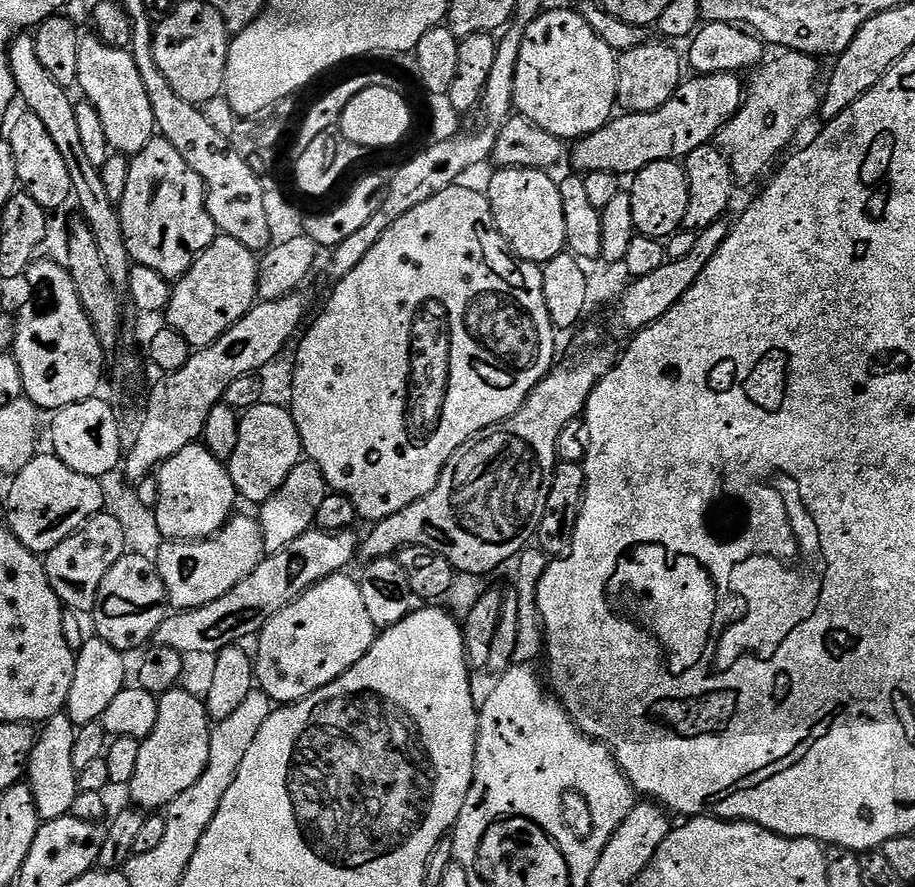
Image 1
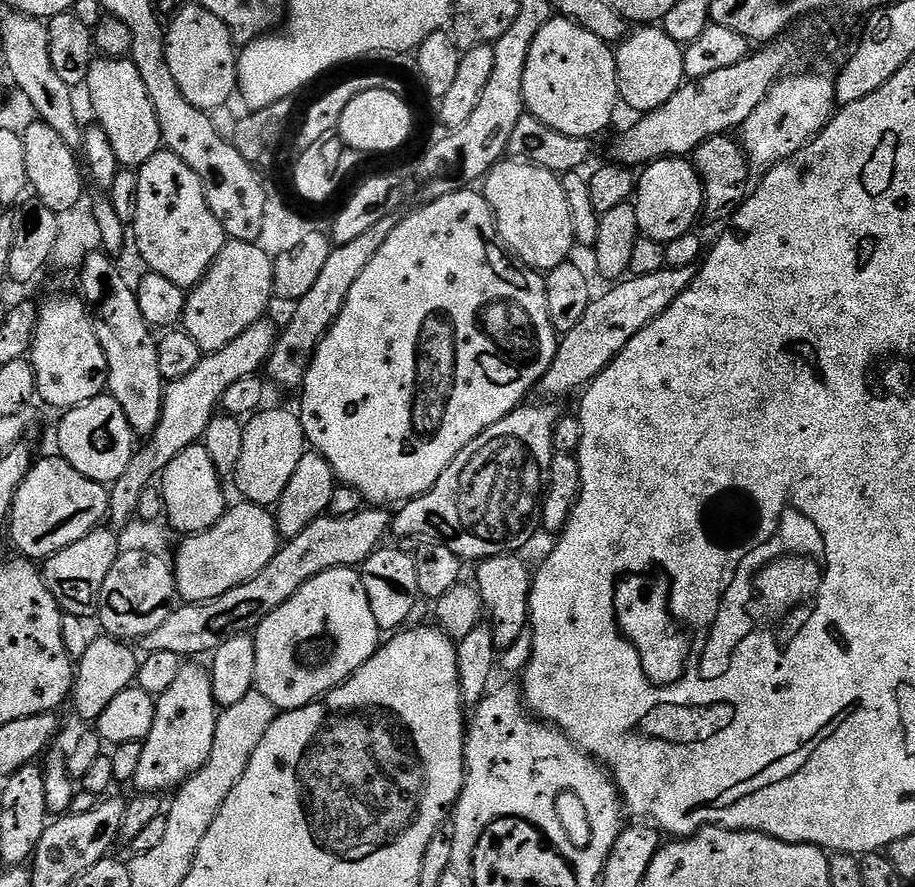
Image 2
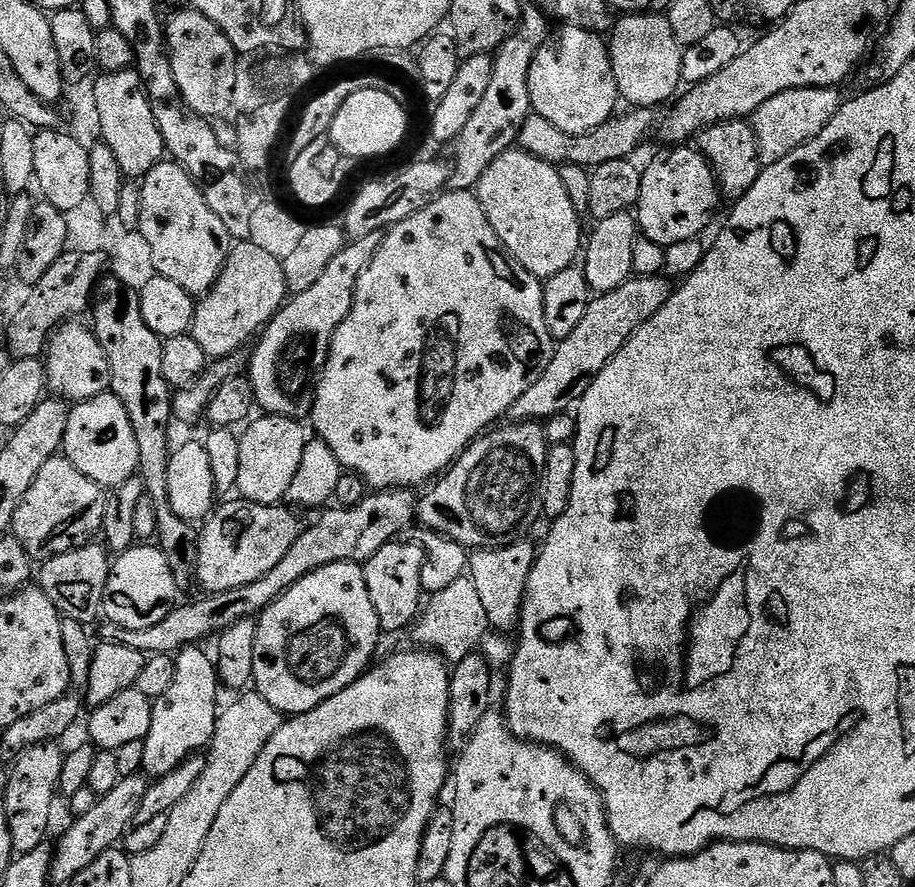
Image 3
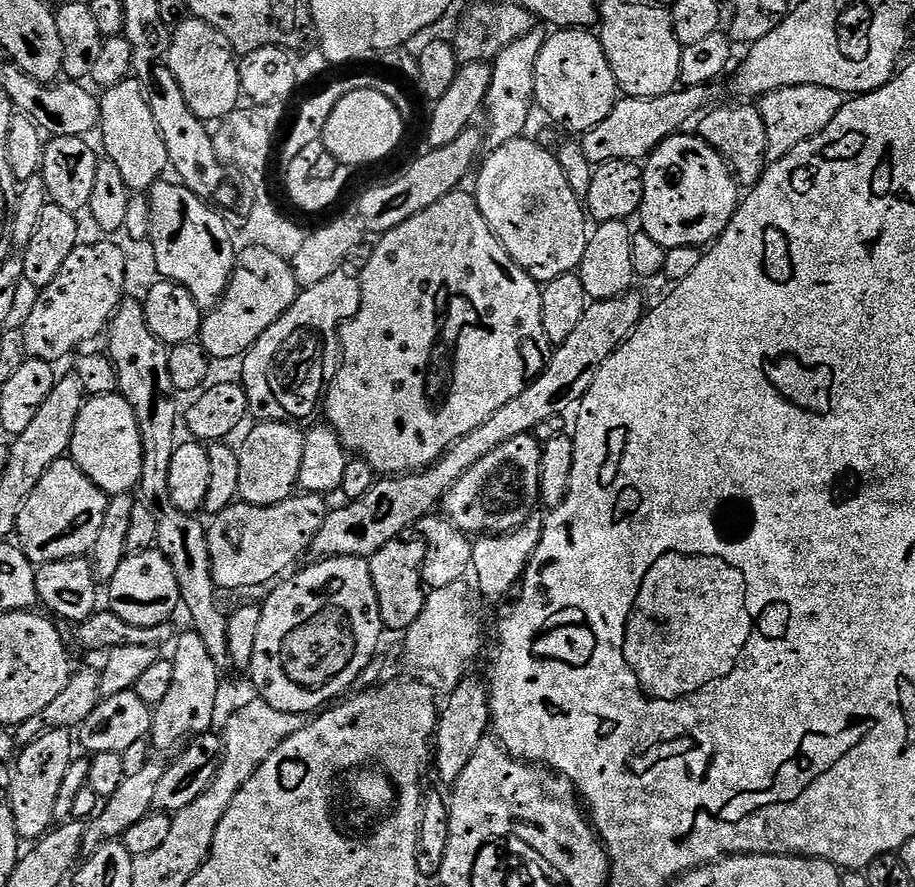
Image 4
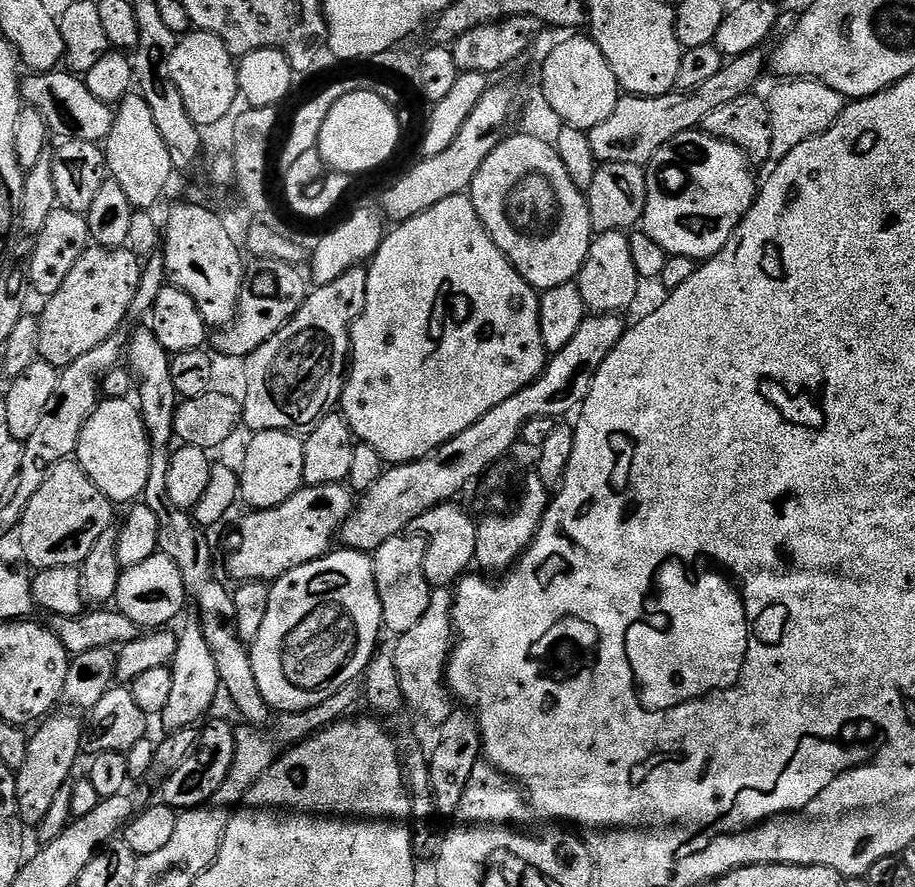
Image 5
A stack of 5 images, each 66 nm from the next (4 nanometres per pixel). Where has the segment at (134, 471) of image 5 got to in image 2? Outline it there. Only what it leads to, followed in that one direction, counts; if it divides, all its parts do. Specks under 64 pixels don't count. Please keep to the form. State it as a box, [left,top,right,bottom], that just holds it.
[56,394,134,486]

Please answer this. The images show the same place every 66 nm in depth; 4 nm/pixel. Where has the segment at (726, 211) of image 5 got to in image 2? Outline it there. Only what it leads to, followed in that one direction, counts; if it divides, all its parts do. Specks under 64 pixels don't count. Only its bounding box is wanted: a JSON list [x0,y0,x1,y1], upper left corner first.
[634,156,704,244]

